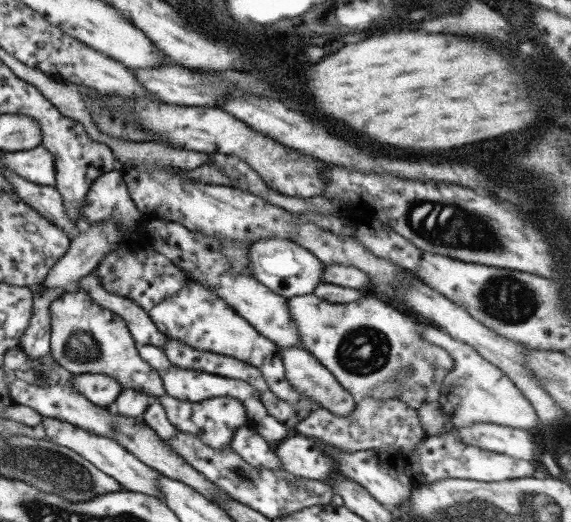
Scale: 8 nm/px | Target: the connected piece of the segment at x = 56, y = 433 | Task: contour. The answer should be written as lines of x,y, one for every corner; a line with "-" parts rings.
42,416
40,425
42,425
45,435
51,442
77,453
77,455
89,461
90,464
93,464
99,471
117,481
120,486
125,487
127,491
144,493
163,501
164,497
162,497
162,493
158,490
158,479
162,477
162,474
141,463
132,453
123,449
115,440
91,433
87,429
81,429
52,417

